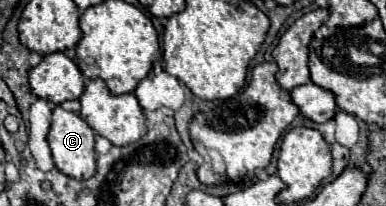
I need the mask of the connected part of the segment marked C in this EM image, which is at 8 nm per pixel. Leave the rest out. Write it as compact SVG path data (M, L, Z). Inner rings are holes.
M55 107L47 139L59 171L73 179L95 175L95 131L77 113Z

